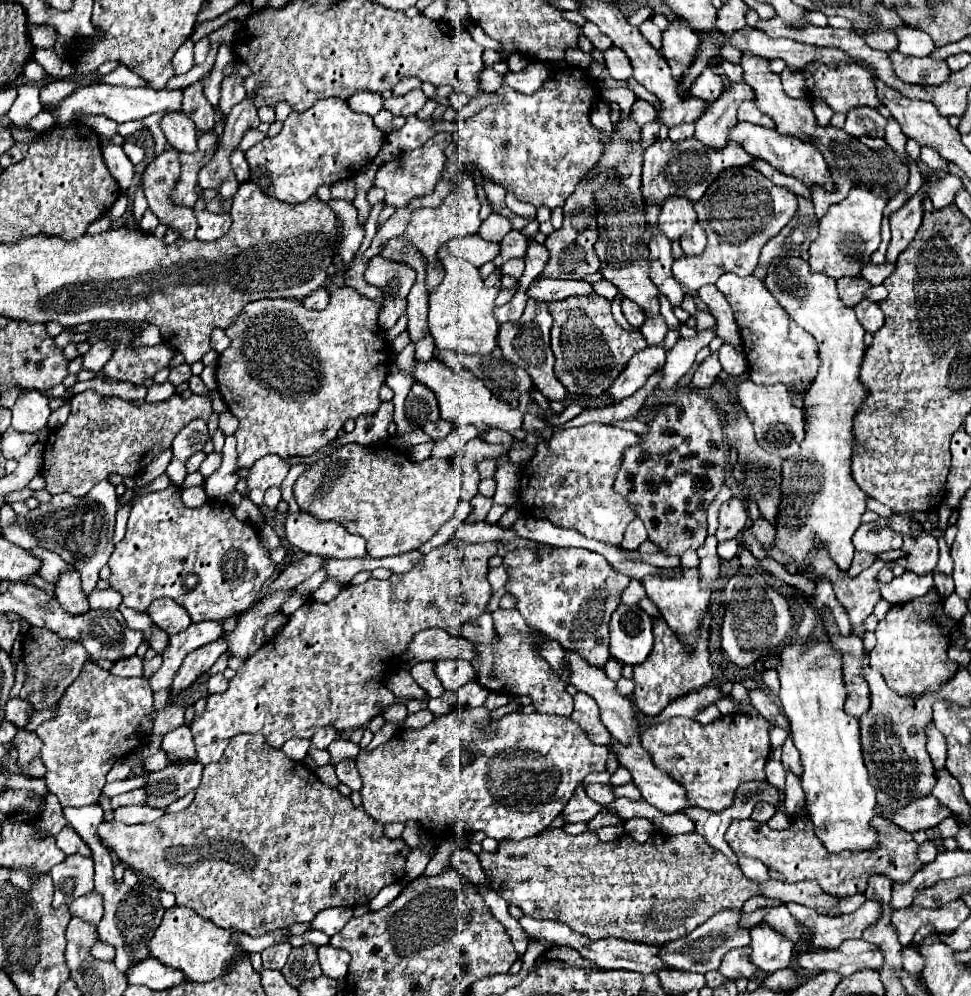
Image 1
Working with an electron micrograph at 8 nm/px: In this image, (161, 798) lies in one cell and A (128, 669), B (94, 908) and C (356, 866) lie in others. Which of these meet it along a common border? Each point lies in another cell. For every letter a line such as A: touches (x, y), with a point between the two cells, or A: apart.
A: apart
B: apart
C: touches (201, 779)

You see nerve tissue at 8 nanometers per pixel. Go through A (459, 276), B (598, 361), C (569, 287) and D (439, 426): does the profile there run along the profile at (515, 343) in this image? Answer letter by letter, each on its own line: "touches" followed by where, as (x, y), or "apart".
A: touches (496, 337)
B: touches (553, 352)
C: touches (537, 299)
D: apart

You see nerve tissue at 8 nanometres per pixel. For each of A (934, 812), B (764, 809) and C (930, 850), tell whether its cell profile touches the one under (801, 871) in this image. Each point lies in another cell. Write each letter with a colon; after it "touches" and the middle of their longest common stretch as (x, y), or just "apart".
A: touches (897, 825)
B: touches (757, 821)
C: touches (918, 855)

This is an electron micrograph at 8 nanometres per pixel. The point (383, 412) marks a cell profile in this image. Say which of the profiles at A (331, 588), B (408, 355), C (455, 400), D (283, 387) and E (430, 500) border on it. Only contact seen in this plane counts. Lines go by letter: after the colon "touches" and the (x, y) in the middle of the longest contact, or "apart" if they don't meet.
A: apart
B: apart
C: apart
D: touches (370, 413)
E: touches (358, 443)

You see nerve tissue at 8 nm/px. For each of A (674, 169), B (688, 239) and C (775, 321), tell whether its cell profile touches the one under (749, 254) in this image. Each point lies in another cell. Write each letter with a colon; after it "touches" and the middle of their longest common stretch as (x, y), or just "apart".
A: touches (717, 176)
B: touches (706, 242)
C: touches (733, 273)

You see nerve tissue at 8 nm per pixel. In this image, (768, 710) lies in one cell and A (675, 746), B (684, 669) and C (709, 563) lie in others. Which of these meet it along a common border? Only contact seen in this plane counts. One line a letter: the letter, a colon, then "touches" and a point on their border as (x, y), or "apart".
A: touches (766, 719)
B: apart
C: apart

